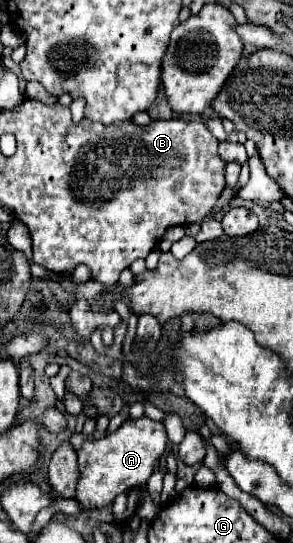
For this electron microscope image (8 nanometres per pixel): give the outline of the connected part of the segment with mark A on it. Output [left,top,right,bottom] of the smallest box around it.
[75,417,167,509]

